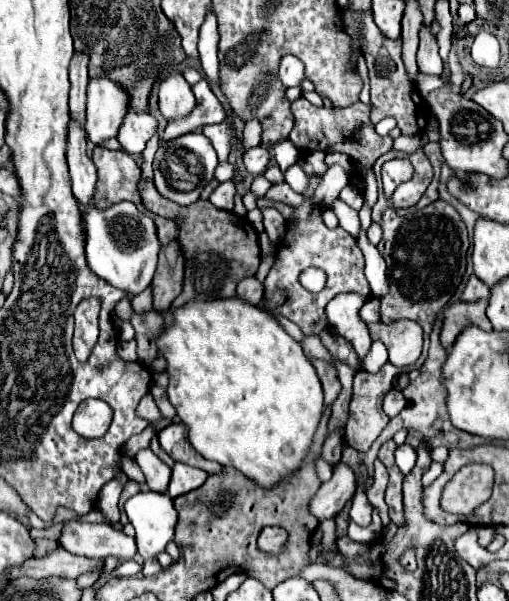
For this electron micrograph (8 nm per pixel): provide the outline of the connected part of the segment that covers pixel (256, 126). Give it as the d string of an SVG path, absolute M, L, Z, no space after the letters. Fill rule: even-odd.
M249 120L243 130L243 148L249 150L251 146L261 144L261 122L259 120Z

